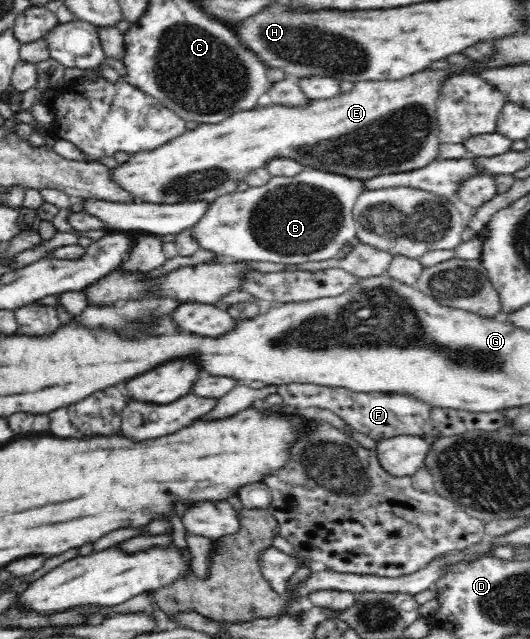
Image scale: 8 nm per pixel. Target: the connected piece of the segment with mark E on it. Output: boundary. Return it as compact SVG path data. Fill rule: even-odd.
M455 66L451 70L439 69L432 71L432 68L419 71L418 73L404 77L404 79L397 80L382 80L382 81L361 81L356 82L353 88L348 92L342 92L331 99L316 99L310 100L307 105L301 107L288 107L274 104L271 107L258 107L254 110L240 111L227 119L220 121L220 123L212 124L198 124L194 129L186 130L182 135L171 139L168 143L157 147L152 151L141 151L135 154L130 154L130 160L117 169L111 171L113 181L115 181L122 189L129 191L139 201L158 204L174 204L191 201L208 201L213 202L221 195L232 193L235 191L235 185L244 181L248 173L258 168L264 168L265 165L274 158L288 158L302 164L306 168L314 168L320 171L332 172L338 171L338 175L350 176L352 179L372 179L374 175L388 175L394 172L405 172L422 169L430 165L434 160L441 159L439 148L442 144L439 138L439 121L437 116L437 100L439 96L442 81L446 79L446 75L452 73L462 73L462 68Z

